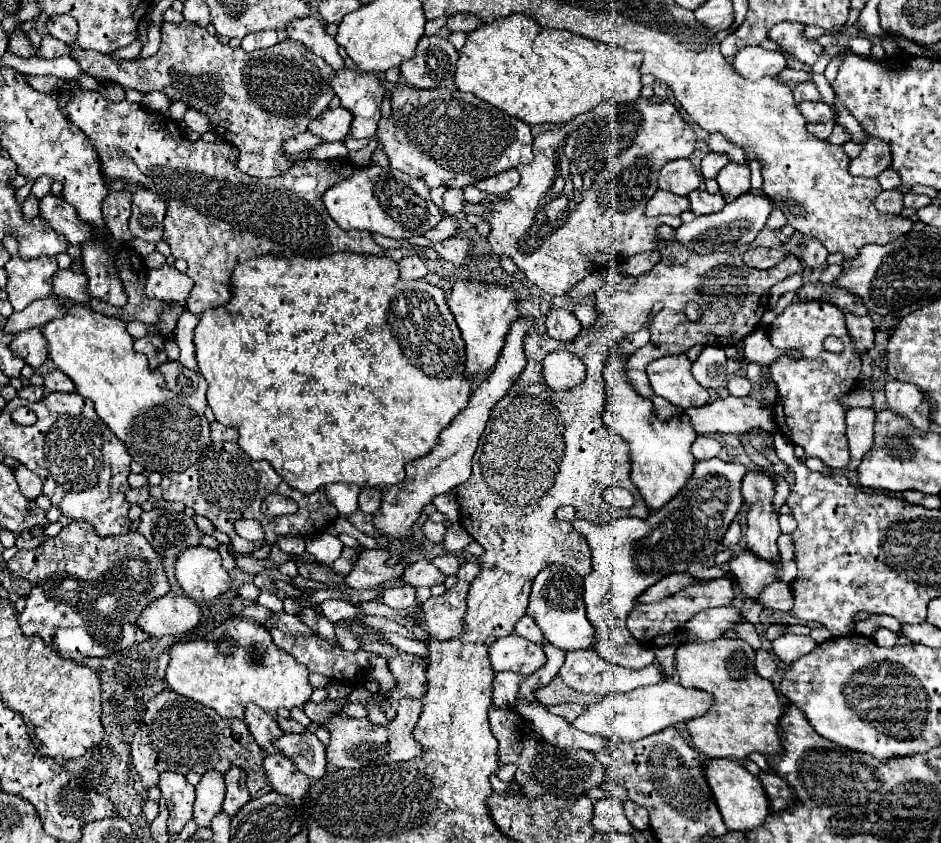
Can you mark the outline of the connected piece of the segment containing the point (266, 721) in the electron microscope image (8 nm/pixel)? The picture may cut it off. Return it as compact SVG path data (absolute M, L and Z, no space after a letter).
M248 704L244 708L244 722L248 724L248 730L250 730L252 738L256 740L256 744L262 750L266 750L268 754L272 754L272 740L282 736L278 722L256 704Z

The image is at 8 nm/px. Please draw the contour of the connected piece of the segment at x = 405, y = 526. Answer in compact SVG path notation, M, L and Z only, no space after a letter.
M520 316L510 326L510 332L506 336L506 344L502 348L502 354L500 354L494 370L474 390L474 394L470 396L470 402L464 408L464 412L460 412L454 418L454 422L440 434L440 444L430 454L426 454L424 458L416 458L416 460L406 464L406 482L398 484L398 486L392 486L392 488L384 488L386 494L382 496L380 512L376 512L376 516L374 516L374 526L380 532L392 534L396 538L408 536L408 532L410 532L412 524L418 520L422 508L428 502L432 502L434 496L446 494L452 488L456 488L458 484L464 484L468 480L472 454L474 454L474 450L478 446L478 440L480 440L484 428L486 428L486 422L490 418L490 412L492 412L494 404L508 394L512 384L520 378L522 370L526 368L524 336L530 334L534 328L536 328L536 318L532 318L532 316Z

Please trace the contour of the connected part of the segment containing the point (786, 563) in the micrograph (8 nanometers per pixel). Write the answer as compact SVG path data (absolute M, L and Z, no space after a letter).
M782 534L778 544L780 544L780 564L778 566L768 564L768 560L756 560L756 556L752 556L746 550L728 562L730 574L746 598L756 600L762 588L774 580L782 580L790 584L796 578L794 542L790 534Z

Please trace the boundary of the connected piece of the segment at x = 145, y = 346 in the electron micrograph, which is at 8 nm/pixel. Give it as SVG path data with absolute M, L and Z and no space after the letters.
M144 336L134 342L134 350L144 354L150 362L150 368L154 370L158 364L166 362L166 350L164 350L164 340L160 336Z

